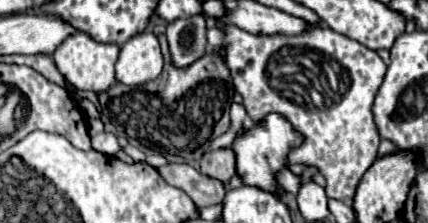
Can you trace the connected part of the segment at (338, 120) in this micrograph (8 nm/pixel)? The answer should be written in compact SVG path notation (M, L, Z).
M232 25L224 27L226 39L224 47L228 49L226 65L230 69L236 91L242 95L242 103L252 121L256 117L264 117L264 113L276 111L284 113L300 133L304 133L304 145L290 153L290 163L306 163L320 169L326 177L326 193L332 199L348 199L356 193L362 175L370 169L370 165L378 159L380 133L372 115L372 105L376 93L386 77L388 65L380 59L376 51L364 49L358 41L352 41L340 33L332 33L326 25L320 29L312 29L302 35L252 35Z

